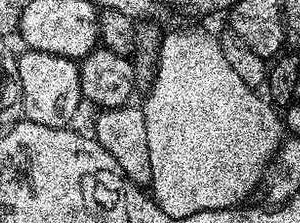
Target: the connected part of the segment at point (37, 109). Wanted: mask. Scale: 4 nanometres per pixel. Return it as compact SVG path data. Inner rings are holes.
M25 48L23 52L17 56L16 62L18 79L22 83L24 117L34 123L42 123L42 127L69 128L82 106L79 64L73 58L50 55L37 49Z

